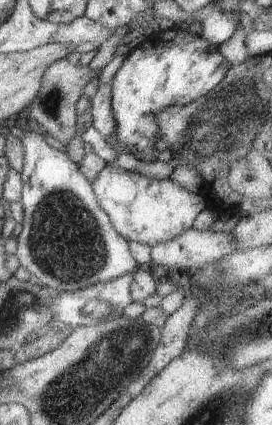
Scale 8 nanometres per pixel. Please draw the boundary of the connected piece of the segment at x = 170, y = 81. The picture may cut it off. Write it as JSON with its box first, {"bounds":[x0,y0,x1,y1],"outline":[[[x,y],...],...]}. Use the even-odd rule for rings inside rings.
{"bounds":[111,26,230,163],"outline":[[[178,26],[158,30],[146,36],[141,44],[127,53],[111,79],[111,115],[115,122],[113,136],[143,163],[157,161],[153,145],[161,139],[157,131],[157,111],[167,106],[187,105],[207,95],[224,79],[230,63],[223,59],[218,46],[200,35],[182,31]]]}

